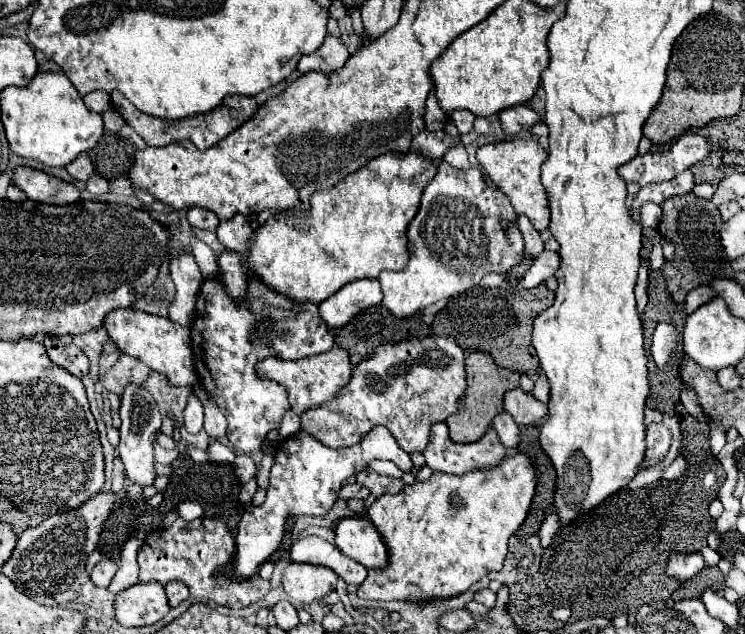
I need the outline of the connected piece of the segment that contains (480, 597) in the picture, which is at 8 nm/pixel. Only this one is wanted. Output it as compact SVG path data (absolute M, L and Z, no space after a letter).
M485 588L485 590L479 590L479 592L473 596L473 600L475 600L475 602L481 602L481 604L485 604L487 608L493 608L493 606L495 606L495 598L497 598L497 594L495 594L495 592L491 592L489 588Z

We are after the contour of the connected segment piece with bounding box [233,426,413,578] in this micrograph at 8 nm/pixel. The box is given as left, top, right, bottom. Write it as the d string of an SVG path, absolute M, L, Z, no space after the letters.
M383 426L371 428L361 442L347 448L329 448L321 444L317 438L313 438L311 434L307 434L305 430L281 440L275 450L275 462L269 472L269 488L265 502L261 506L249 506L239 522L233 572L241 578L249 578L257 574L259 566L283 542L287 518L301 514L311 514L311 516L327 514L333 508L343 482L347 482L347 478L351 478L353 474L365 470L367 462L373 458L391 460L405 474L411 472L413 468L409 454L399 446L395 436Z

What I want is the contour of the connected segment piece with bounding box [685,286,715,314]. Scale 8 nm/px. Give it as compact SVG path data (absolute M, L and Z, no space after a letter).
M699 286L699 288L691 290L691 292L687 294L687 298L685 298L685 312L687 312L687 314L695 312L701 304L709 302L713 296L715 296L715 294L711 292L709 286Z

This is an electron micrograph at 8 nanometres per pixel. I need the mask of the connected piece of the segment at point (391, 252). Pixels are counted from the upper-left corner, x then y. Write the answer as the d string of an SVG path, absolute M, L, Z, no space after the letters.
M419 154L379 156L347 175L339 186L315 192L307 212L298 210L271 216L247 242L247 260L239 252L223 250L217 258L217 280L223 282L233 302L245 304L249 280L259 276L267 288L289 300L301 304L323 302L319 304L323 322L329 328L343 328L361 310L381 304L379 282L361 278L377 278L385 268L405 268L409 260L405 230L419 208L423 188L433 176L435 166Z

